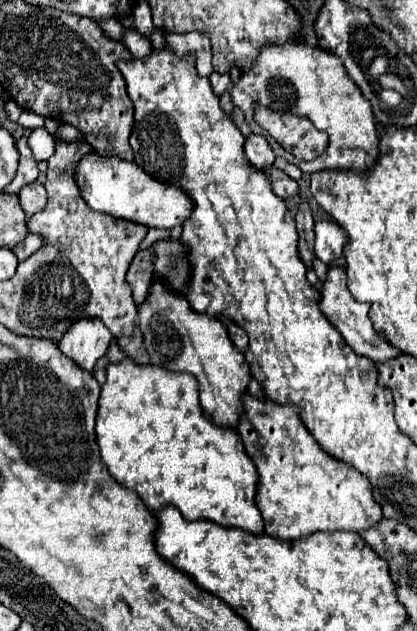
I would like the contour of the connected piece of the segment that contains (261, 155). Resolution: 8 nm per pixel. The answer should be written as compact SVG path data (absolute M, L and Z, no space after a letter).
M250 133L250 135L246 137L244 151L246 151L248 161L250 161L256 169L264 169L266 165L274 163L274 153L272 153L268 141L266 141L262 135Z

